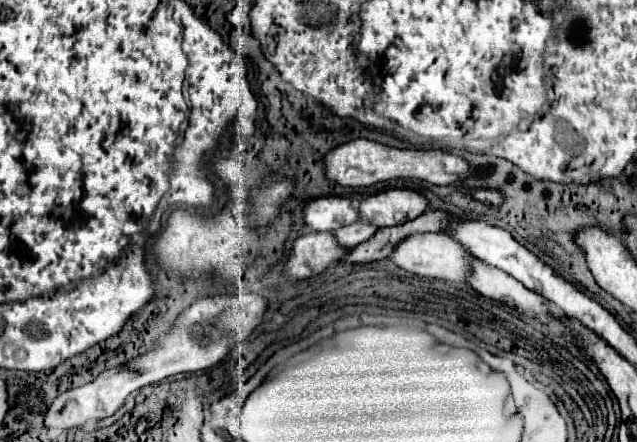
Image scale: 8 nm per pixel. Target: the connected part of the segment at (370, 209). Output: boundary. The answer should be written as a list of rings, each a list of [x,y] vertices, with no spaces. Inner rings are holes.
[[[394,188],[368,196],[360,202],[360,218],[376,228],[400,226],[418,218],[428,208],[428,202],[412,190]]]

